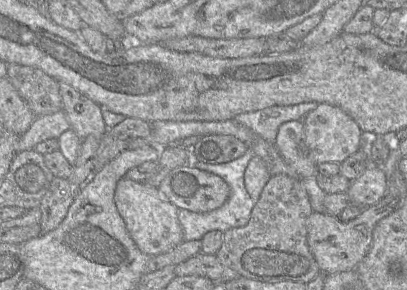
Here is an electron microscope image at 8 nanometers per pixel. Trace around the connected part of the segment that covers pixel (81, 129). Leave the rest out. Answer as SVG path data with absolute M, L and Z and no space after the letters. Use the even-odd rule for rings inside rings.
M59 82L59 88L70 128L81 140L89 135L101 139L108 130L101 106L67 83Z

